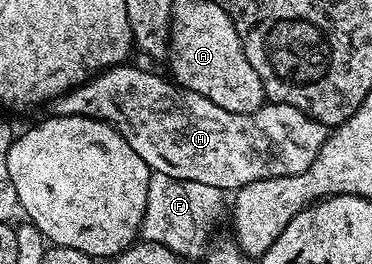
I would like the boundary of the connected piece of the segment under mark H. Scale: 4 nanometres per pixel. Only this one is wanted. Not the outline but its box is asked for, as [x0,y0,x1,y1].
[47,67,330,190]

